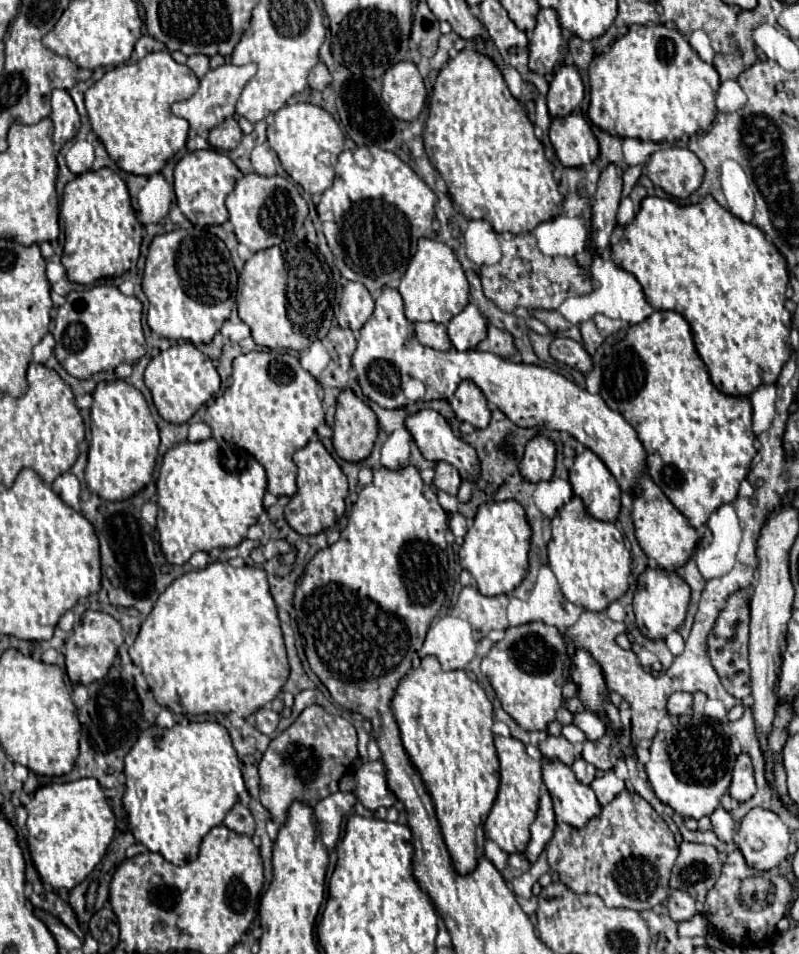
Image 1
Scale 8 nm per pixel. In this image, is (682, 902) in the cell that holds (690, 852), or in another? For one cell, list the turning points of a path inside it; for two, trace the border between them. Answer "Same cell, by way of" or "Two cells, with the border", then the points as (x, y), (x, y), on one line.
Two cells, with the border (670, 888), (681, 889), (681, 891), (689, 893), (689, 895), (691, 895), (691, 897), (695, 899), (696, 904), (700, 906)

